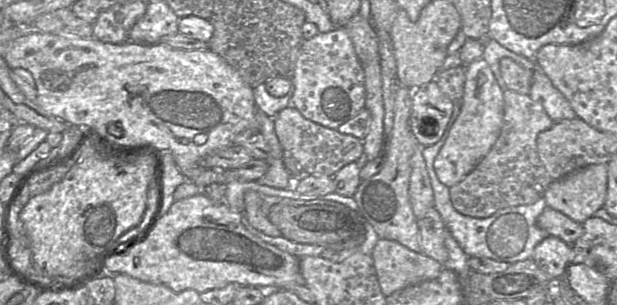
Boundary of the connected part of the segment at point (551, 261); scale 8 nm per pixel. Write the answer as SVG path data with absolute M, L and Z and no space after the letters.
M548 236L533 252L532 260L553 282L562 278L573 260L572 245Z

